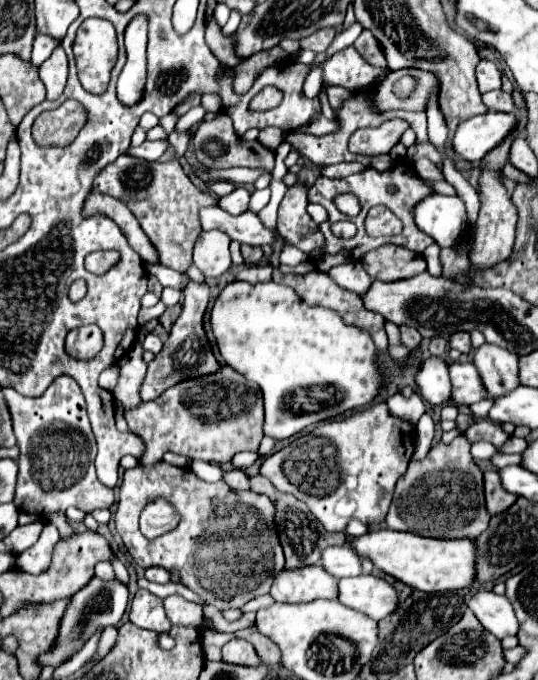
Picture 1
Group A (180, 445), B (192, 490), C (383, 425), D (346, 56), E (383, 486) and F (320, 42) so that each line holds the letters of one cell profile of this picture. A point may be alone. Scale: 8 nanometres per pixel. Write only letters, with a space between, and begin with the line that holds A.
A
B
C E
D
F

